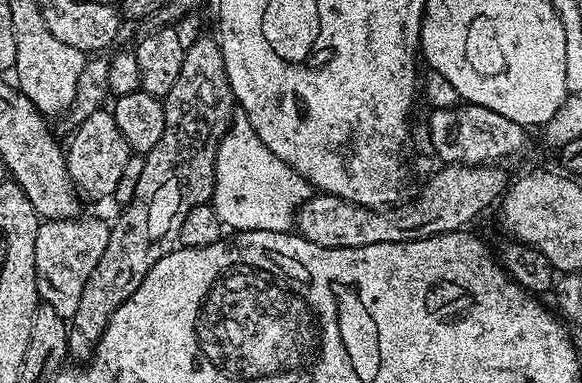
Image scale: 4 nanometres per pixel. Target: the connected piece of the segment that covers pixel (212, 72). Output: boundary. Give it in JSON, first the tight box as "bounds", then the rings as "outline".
{"bounds":[68,35,236,362],"outline":[[[213,35],[202,36],[199,40],[190,40],[186,57],[184,58],[184,66],[180,66],[180,78],[176,78],[176,86],[172,86],[172,90],[168,90],[168,94],[162,100],[164,106],[164,134],[160,138],[160,142],[156,142],[156,146],[152,146],[152,150],[145,153],[146,161],[144,162],[144,170],[140,170],[140,182],[136,182],[136,194],[132,194],[132,202],[128,202],[124,206],[124,210],[118,216],[118,221],[113,221],[110,237],[108,238],[108,246],[104,246],[104,255],[100,257],[100,262],[96,262],[96,270],[92,270],[92,274],[88,274],[88,282],[84,282],[84,294],[80,294],[80,306],[76,306],[76,314],[72,317],[72,323],[68,328],[68,352],[71,357],[74,356],[75,361],[86,362],[94,355],[94,348],[100,342],[100,338],[104,334],[104,330],[108,326],[108,322],[112,318],[112,314],[116,314],[116,310],[125,300],[130,300],[132,294],[136,294],[136,290],[140,286],[140,282],[144,282],[144,278],[152,270],[152,266],[156,266],[156,262],[160,262],[160,258],[167,256],[169,252],[179,247],[178,239],[180,238],[180,226],[184,222],[184,214],[188,214],[188,210],[192,210],[201,204],[208,204],[214,198],[214,179],[216,178],[216,154],[218,153],[218,144],[222,141],[222,136],[226,129],[229,128],[232,117],[236,112],[236,101],[234,91],[230,88],[228,82],[228,74],[224,70],[224,54],[222,47],[218,45],[217,39]]]}

